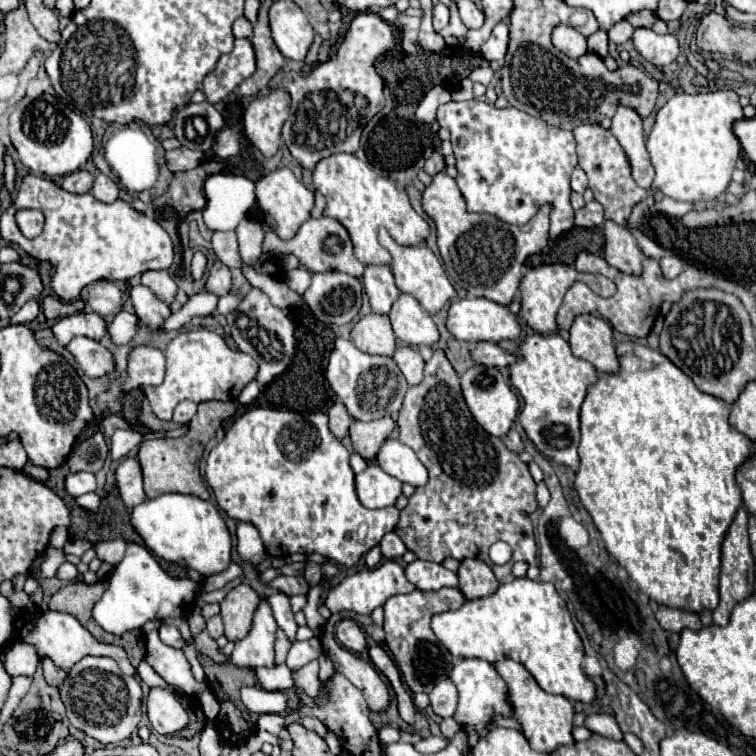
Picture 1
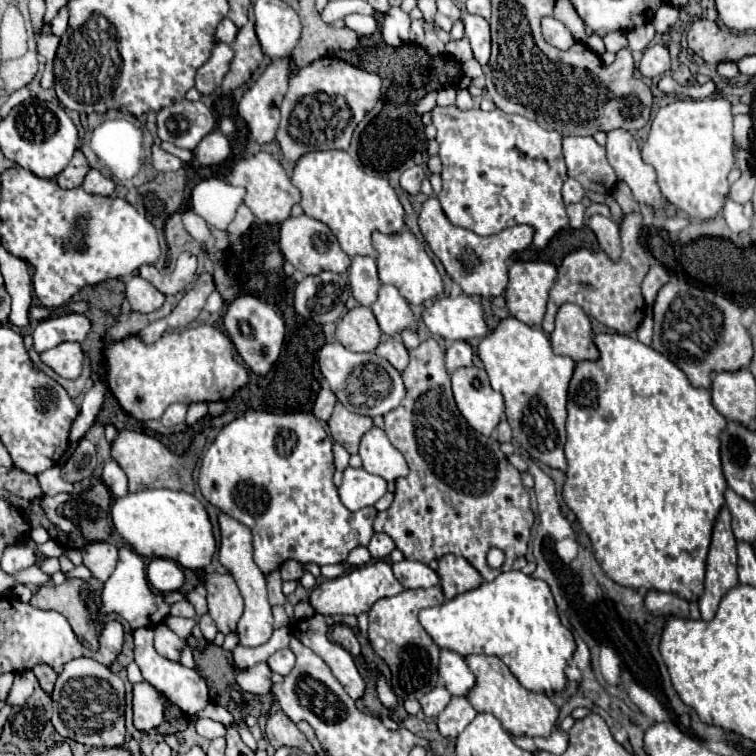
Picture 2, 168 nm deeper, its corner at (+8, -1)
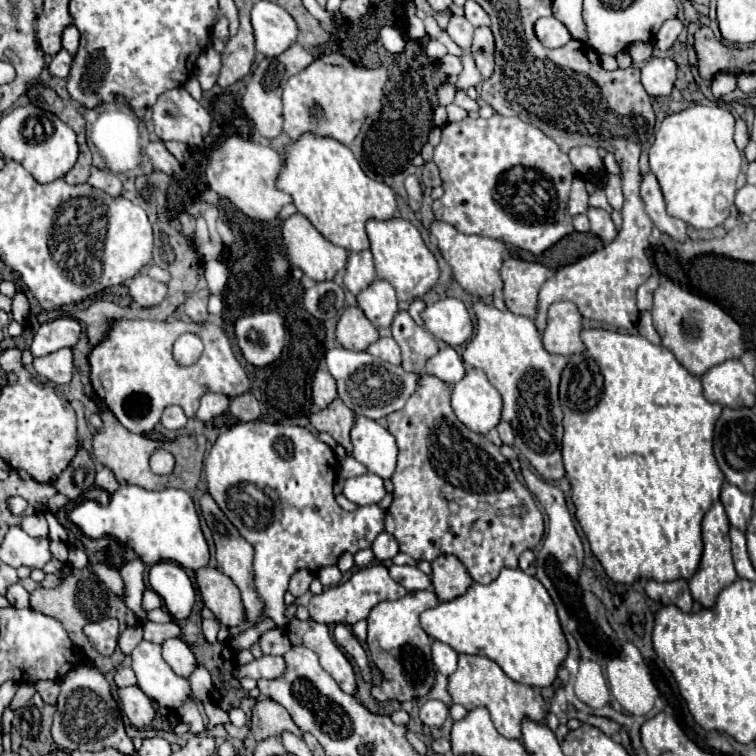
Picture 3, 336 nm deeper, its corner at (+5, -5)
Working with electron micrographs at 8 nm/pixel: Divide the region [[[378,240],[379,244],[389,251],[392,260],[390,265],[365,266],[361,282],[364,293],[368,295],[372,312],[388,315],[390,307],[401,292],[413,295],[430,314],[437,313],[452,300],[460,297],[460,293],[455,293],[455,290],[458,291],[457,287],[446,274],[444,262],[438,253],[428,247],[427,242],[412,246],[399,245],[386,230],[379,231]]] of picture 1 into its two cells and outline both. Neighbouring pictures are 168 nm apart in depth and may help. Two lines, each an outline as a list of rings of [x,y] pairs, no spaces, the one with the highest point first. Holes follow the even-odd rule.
[[[386,230],[379,231],[378,240],[392,257],[390,269],[399,291],[413,295],[428,313],[437,313],[452,300],[460,297],[460,293],[455,293],[455,290],[458,291],[457,287],[446,274],[444,262],[439,258],[438,253],[428,247],[427,242],[412,246],[399,245]]]
[[[366,265],[361,282],[372,312],[388,315],[390,307],[401,294],[395,285],[390,265]]]

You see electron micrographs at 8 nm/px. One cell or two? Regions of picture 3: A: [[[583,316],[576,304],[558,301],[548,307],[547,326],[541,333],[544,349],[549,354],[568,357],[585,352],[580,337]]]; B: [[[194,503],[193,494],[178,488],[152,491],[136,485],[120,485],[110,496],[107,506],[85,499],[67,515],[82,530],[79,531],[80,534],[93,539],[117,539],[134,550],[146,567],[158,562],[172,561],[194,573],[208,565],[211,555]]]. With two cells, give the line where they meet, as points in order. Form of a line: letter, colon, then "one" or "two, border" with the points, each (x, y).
A: one
B: one

